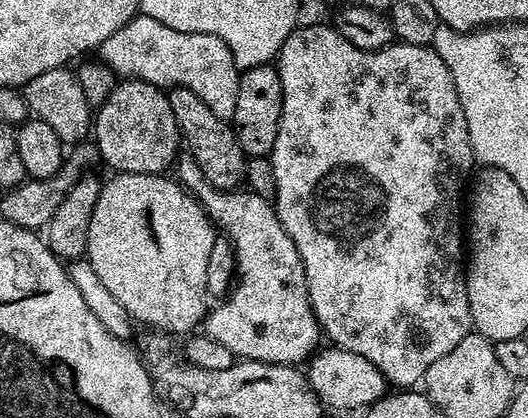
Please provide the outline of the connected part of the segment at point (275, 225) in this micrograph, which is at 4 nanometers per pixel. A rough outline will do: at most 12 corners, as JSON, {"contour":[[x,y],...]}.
{"contour":[[179,184],[231,236],[239,282],[206,332],[274,365],[316,352],[301,255],[274,204],[213,188]]}

